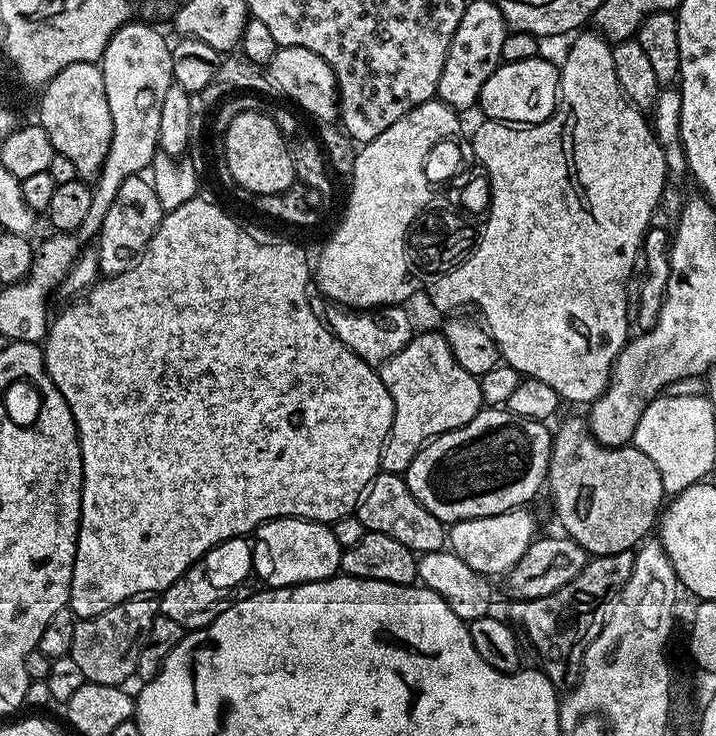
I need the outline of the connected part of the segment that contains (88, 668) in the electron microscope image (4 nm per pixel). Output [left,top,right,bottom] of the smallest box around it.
[70,598,158,686]

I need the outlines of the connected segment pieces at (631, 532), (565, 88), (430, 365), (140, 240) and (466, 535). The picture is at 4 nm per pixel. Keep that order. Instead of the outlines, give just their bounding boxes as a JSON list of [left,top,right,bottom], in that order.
[[546,416,666,557],[432,30,669,405],[378,331,485,473],[94,174,165,277],[446,507,537,578]]

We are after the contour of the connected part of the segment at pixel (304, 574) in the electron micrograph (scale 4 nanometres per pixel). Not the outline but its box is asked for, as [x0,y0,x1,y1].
[251,516,341,588]

